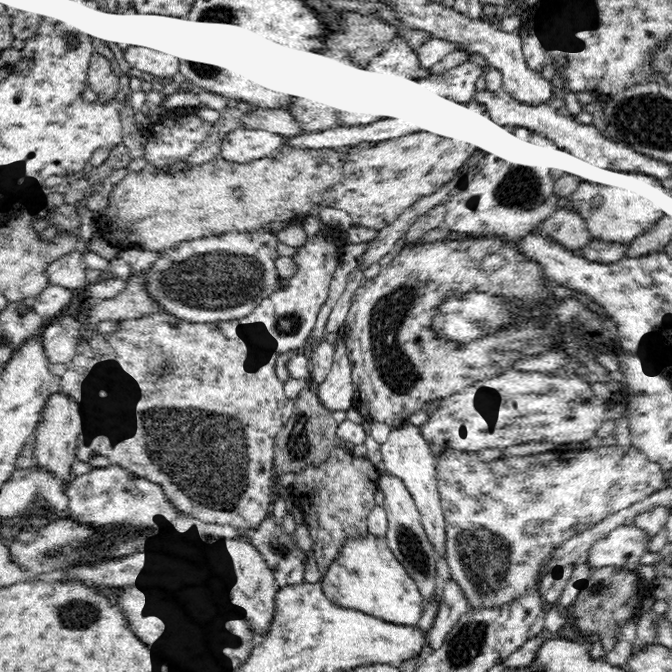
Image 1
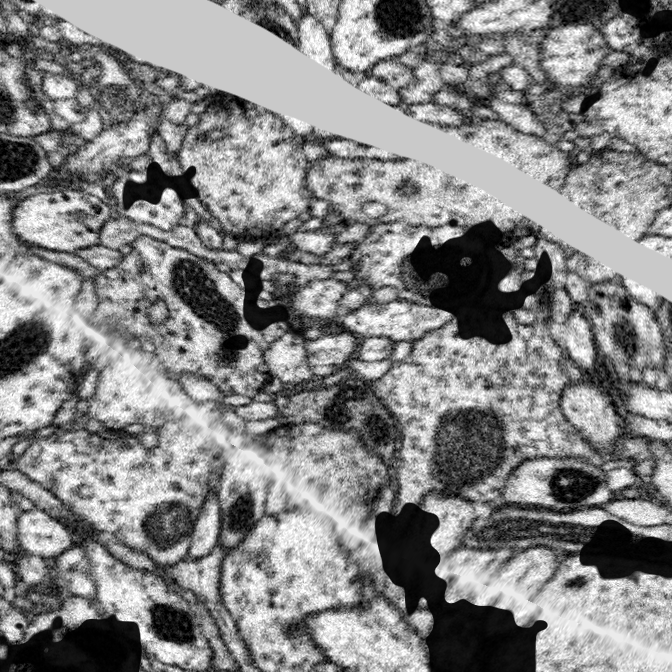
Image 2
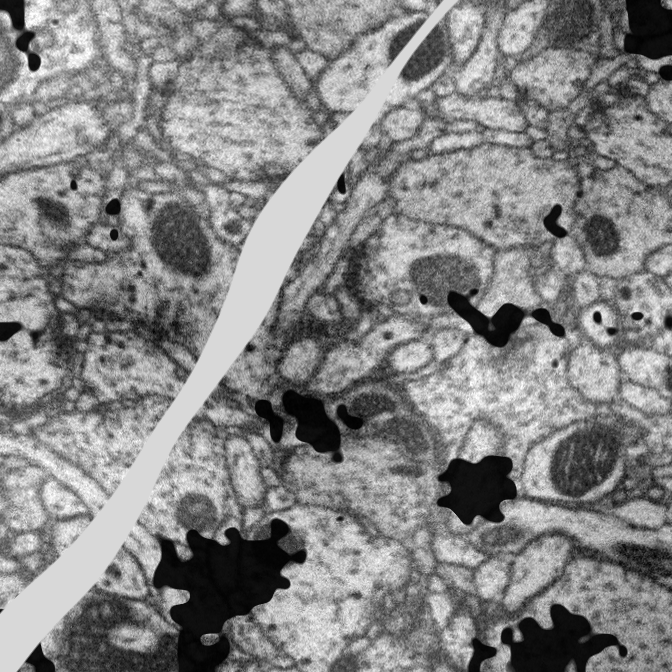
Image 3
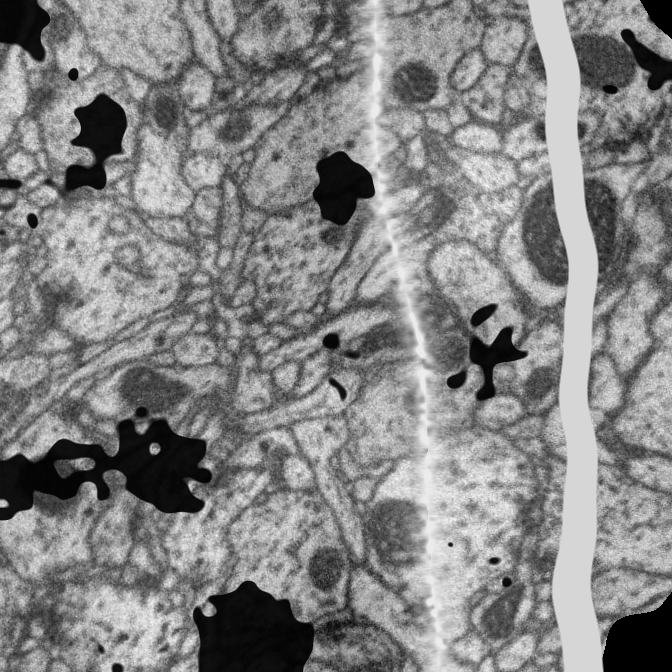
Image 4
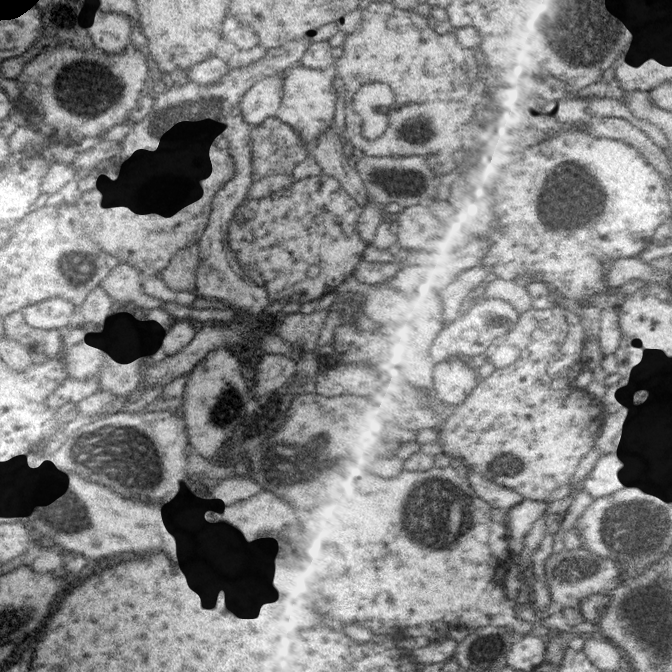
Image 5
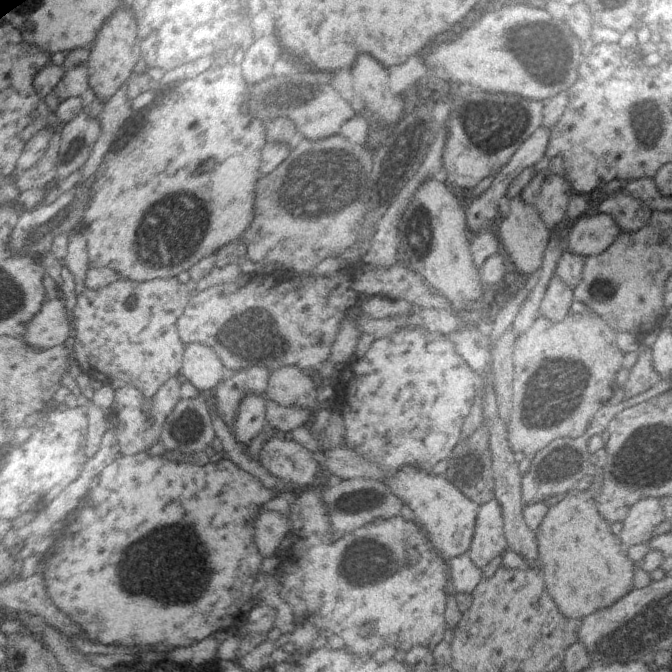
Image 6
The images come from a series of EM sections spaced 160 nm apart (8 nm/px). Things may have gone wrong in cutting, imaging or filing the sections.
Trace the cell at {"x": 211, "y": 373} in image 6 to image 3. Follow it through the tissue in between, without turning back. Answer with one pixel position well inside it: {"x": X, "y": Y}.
{"x": 243, "y": 463}

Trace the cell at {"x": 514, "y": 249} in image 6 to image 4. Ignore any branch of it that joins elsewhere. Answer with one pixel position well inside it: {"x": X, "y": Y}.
{"x": 488, "y": 172}

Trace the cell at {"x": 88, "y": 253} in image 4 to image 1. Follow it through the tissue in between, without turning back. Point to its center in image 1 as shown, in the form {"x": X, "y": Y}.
{"x": 386, "y": 179}

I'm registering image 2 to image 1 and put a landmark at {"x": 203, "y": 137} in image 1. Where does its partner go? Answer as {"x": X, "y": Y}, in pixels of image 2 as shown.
{"x": 427, "y": 99}

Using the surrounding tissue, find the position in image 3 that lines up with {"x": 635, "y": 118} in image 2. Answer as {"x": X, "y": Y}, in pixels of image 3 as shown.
{"x": 620, "y": 142}

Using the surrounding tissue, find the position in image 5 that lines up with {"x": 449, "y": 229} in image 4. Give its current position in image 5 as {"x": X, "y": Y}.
{"x": 191, "y": 384}

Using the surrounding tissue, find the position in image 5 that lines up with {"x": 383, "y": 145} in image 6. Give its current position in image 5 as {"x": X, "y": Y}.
{"x": 230, "y": 472}

